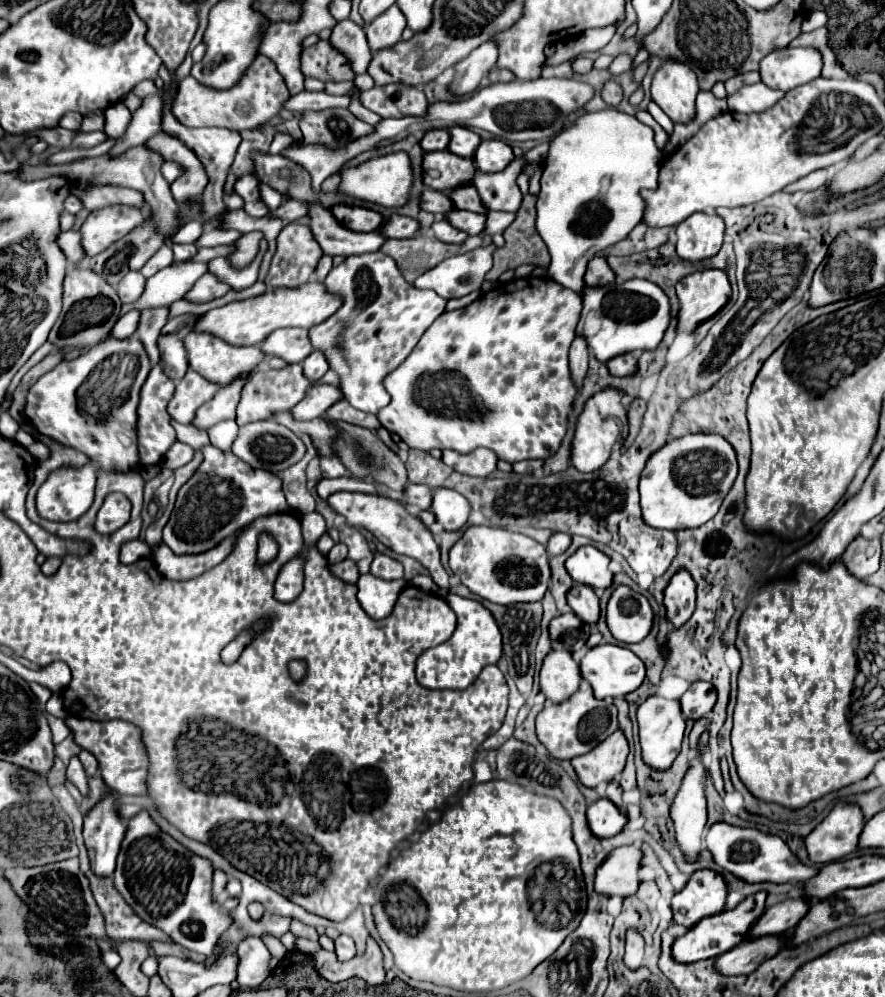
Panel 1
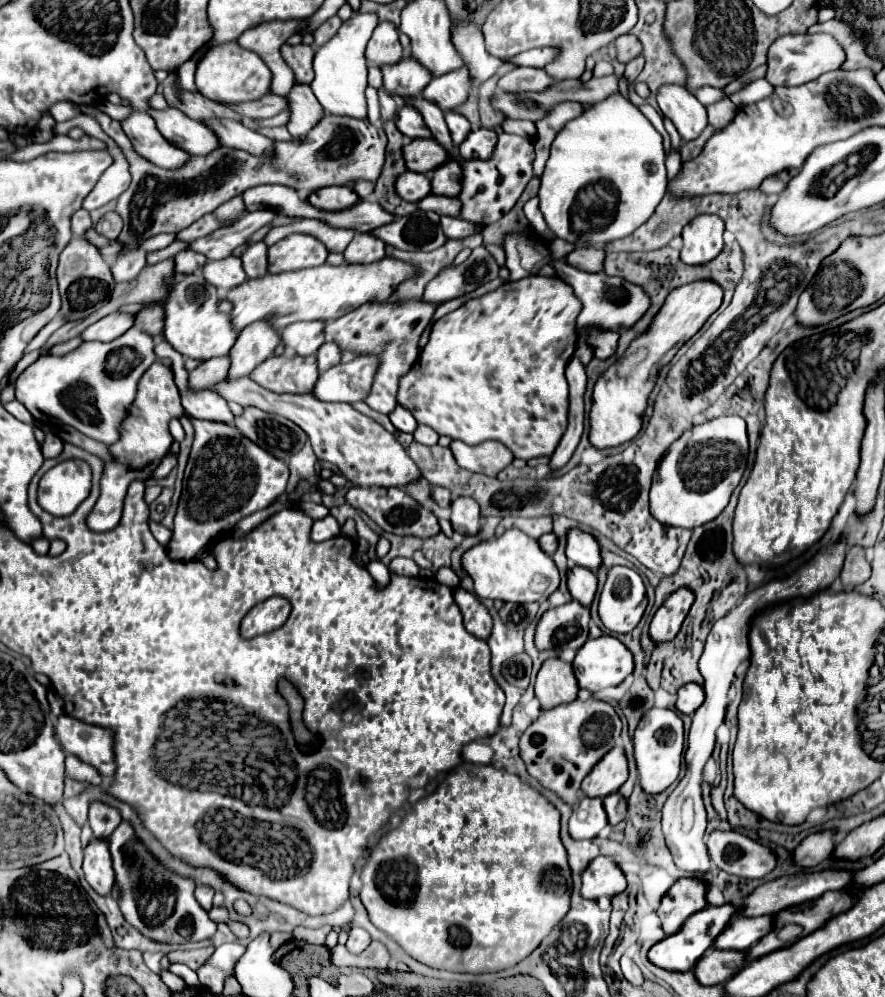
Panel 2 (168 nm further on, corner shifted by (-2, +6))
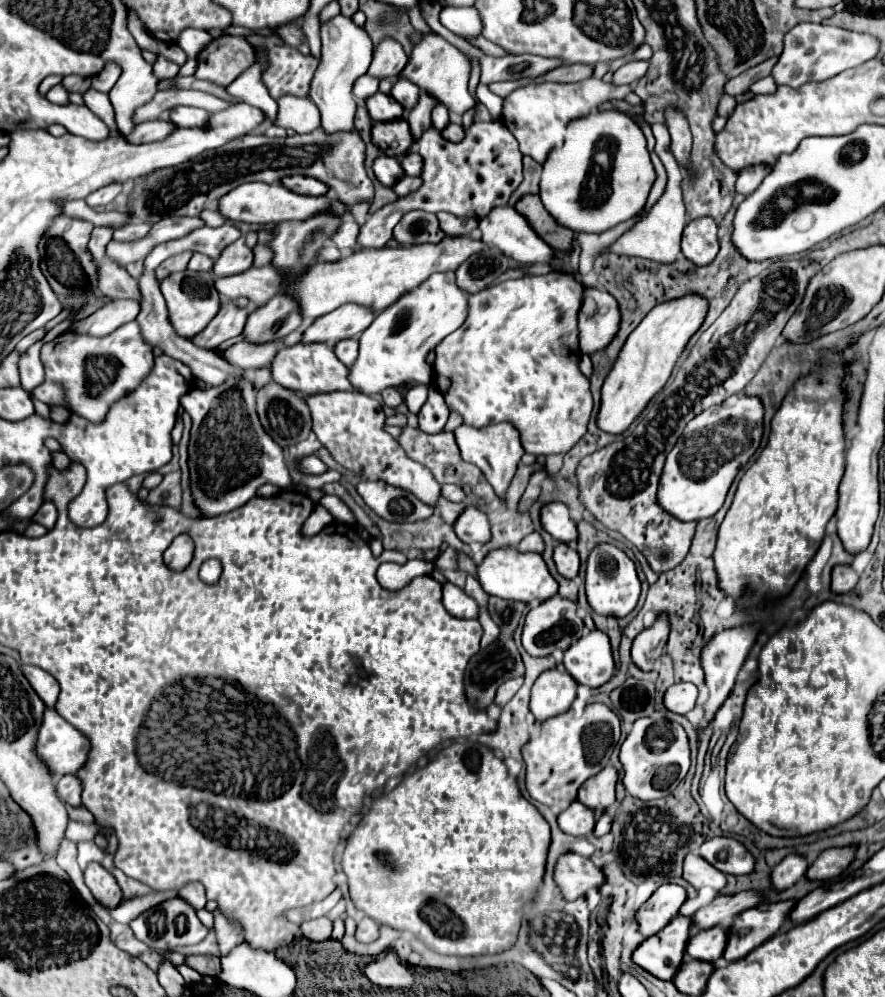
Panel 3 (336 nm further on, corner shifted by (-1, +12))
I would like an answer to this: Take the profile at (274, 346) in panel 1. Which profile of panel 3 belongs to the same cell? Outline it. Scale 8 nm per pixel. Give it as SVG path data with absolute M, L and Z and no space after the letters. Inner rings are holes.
M346 304L336 308L330 314L316 318L302 334L302 342L324 342L334 344L344 338L352 338L358 332L364 332L366 326L374 320L374 312L362 306Z

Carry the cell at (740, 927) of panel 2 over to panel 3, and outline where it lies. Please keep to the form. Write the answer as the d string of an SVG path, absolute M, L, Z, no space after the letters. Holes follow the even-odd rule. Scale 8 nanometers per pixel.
M714 926L708 930L700 930L698 934L694 932L686 946L686 956L698 958L698 960L708 960L708 962L718 960L726 948L728 928L730 926Z

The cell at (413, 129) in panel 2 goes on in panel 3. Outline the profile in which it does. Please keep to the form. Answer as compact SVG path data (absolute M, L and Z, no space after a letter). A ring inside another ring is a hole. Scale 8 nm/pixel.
M376 92L372 98L368 98L366 104L372 120L376 122L394 122L404 118L406 114L406 108L400 102L394 102L394 98L384 92Z

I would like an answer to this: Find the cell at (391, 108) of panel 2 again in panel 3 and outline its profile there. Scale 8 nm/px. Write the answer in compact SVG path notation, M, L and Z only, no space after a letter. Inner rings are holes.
M426 32L422 38L412 46L410 60L406 68L400 72L404 78L410 78L420 90L426 90L428 94L436 96L440 104L446 104L450 110L450 116L462 116L466 110L474 106L474 98L468 92L468 78L470 78L472 64L470 60L452 44L448 44L440 34Z

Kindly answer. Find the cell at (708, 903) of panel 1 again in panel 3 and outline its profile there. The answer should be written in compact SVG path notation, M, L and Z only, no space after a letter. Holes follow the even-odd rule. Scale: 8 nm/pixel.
M678 884L660 886L652 894L652 898L638 910L640 932L646 938L660 932L678 914L684 902L686 902L686 890L682 886Z

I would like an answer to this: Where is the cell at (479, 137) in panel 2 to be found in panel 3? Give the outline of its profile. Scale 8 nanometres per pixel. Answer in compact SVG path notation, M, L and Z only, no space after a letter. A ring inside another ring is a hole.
M452 122L450 128L442 130L442 136L444 136L446 140L450 140L450 142L460 142L460 140L464 140L466 130L464 130L464 126L462 126L460 122Z

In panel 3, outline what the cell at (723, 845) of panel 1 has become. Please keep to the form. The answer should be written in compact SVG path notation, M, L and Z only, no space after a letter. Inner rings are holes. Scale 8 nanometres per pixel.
M716 836L702 844L700 856L706 858L714 868L724 874L750 874L754 870L754 856L746 850L746 846L728 836Z

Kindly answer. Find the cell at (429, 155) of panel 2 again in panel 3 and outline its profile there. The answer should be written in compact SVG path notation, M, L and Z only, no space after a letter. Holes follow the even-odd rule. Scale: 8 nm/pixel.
M406 120L382 122L382 124L378 122L372 128L372 136L374 136L374 142L378 144L378 148L386 156L394 156L394 158L404 158L416 142Z

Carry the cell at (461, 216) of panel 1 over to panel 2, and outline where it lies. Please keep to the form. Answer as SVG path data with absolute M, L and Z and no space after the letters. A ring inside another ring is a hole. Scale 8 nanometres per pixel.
M427 194L421 202L417 202L419 210L433 210L437 214L447 214L447 216L459 216L459 200L449 198L449 196L435 196Z

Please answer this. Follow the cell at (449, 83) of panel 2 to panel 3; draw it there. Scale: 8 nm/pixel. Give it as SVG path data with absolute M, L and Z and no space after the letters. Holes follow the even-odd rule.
M420 92L420 100L418 104L410 110L410 118L406 118L410 122L410 128L414 130L414 138L420 138L422 130L426 130L426 126L430 126L432 122L432 110L434 106L438 106L438 100L426 92Z

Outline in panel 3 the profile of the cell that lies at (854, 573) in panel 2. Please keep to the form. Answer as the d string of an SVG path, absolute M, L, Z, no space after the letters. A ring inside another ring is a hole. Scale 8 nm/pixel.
M838 564L834 566L832 570L832 592L836 594L844 594L844 592L850 592L856 582L858 582L858 572L854 572L852 566L848 564Z

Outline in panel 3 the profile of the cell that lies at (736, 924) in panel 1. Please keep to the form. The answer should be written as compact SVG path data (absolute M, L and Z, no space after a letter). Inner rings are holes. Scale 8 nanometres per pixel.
M678 914L662 932L646 938L634 950L632 960L656 978L672 980L682 964L692 926L692 918Z

